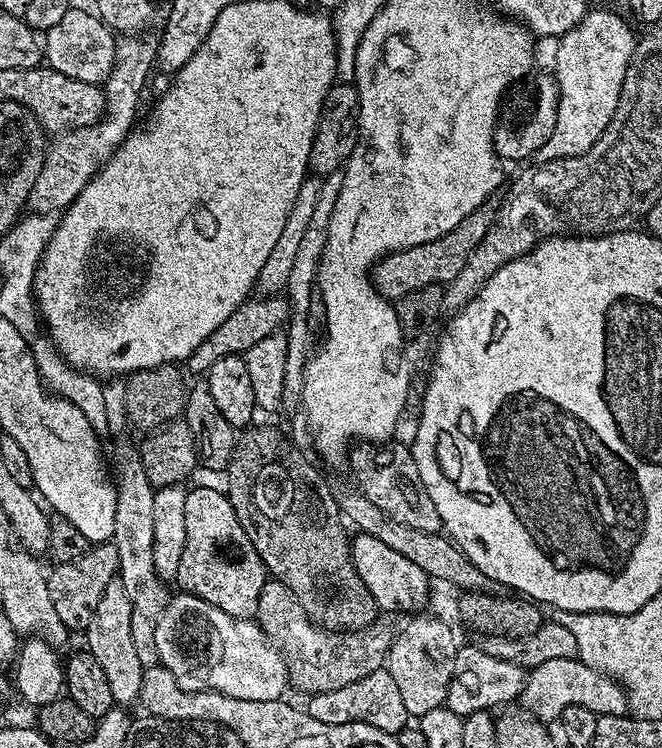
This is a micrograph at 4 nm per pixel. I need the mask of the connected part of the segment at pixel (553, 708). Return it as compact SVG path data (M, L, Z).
M550 658L550 662L542 662L542 666L531 669L524 681L524 688L518 697L524 703L523 711L541 722L559 721L566 706L586 706L586 710L594 710L597 716L622 716L628 712L628 694L618 681L611 680L606 674L586 666L578 658Z

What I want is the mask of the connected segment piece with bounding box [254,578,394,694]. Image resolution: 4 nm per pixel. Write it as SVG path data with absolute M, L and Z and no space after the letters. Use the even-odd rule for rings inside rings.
M275 578L265 579L262 594L258 598L258 610L254 617L265 636L280 650L288 666L288 675L293 685L304 691L304 694L339 690L341 686L350 686L350 682L358 682L358 678L366 678L366 674L374 674L374 670L385 667L388 651L392 645L394 627L388 620L377 618L366 628L358 632L329 632L327 628L319 628L302 610L302 606L290 594L290 590Z

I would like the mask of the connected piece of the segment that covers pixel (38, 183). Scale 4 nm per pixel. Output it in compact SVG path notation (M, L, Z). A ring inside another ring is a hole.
M124 34L117 39L114 66L102 85L105 109L98 123L90 128L73 128L61 132L53 139L56 140L53 144L51 141L44 153L44 168L34 182L34 190L30 190L27 207L33 213L52 214L55 208L63 210L72 204L74 198L78 198L78 194L96 176L100 165L111 158L120 143L133 131L137 123L136 107L140 104L140 91L152 68L154 72L156 64L157 45L143 38L140 34Z

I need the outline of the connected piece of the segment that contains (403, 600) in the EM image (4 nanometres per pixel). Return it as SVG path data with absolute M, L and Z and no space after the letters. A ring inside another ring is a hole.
M356 534L351 537L352 565L366 584L366 590L374 598L377 609L388 612L396 612L401 608L404 614L416 614L428 604L428 584L430 577L424 573L422 566L410 562L403 554L397 554L395 550L390 550L386 542L378 542L378 538Z

